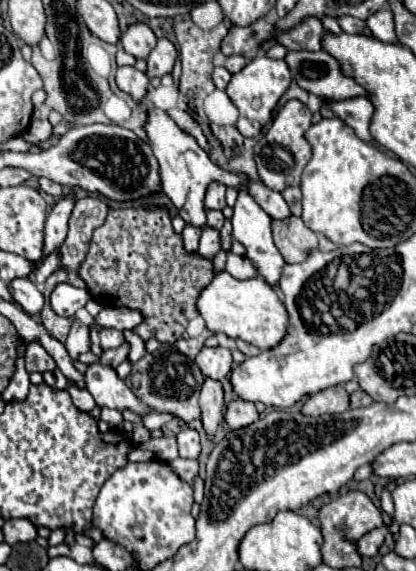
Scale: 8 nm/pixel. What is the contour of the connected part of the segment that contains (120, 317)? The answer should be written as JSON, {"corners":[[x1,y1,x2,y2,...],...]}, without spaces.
{"corners":[[102,308,98,316,94,318,92,328,98,330,98,326,110,326,110,328,126,328,132,330,142,322,140,312,128,310,128,308]]}

